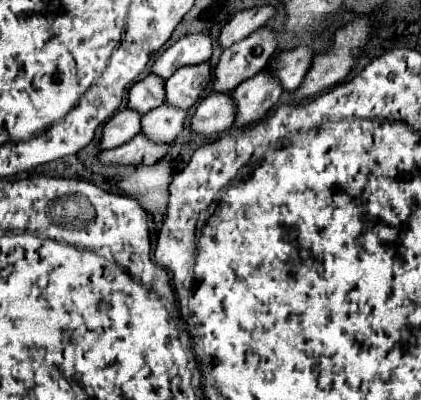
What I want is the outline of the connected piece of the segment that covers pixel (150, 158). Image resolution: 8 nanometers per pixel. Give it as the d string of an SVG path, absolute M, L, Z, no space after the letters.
M138 133L128 143L102 151L98 159L102 163L118 163L118 165L154 165L166 157L174 143L154 143L146 139L144 133Z

